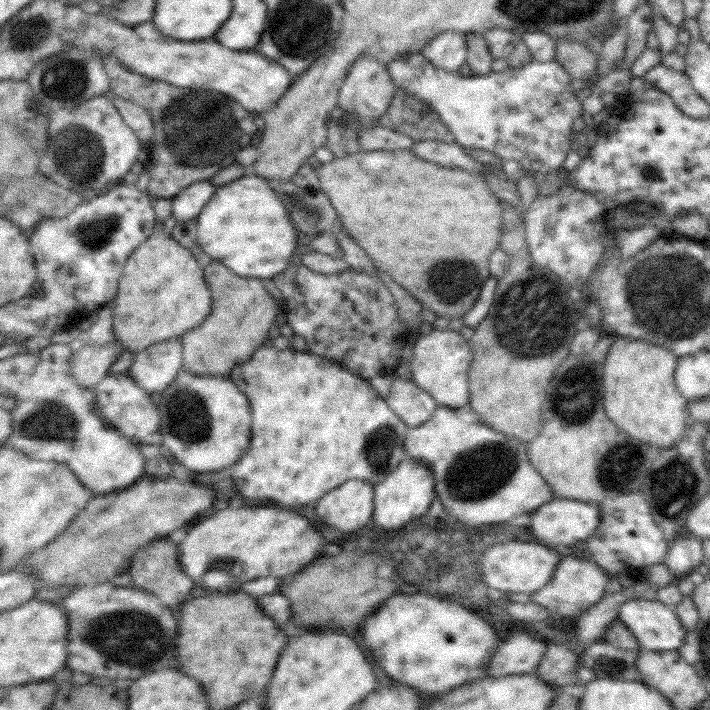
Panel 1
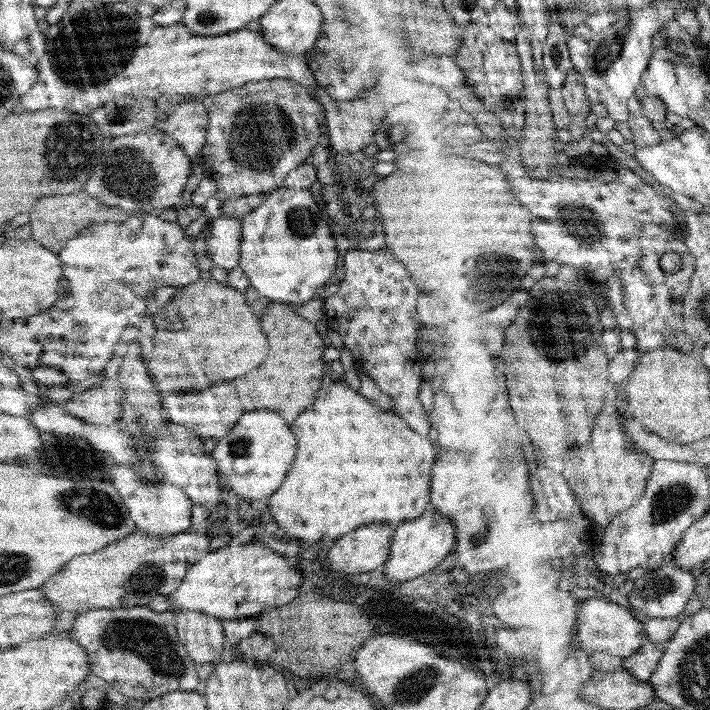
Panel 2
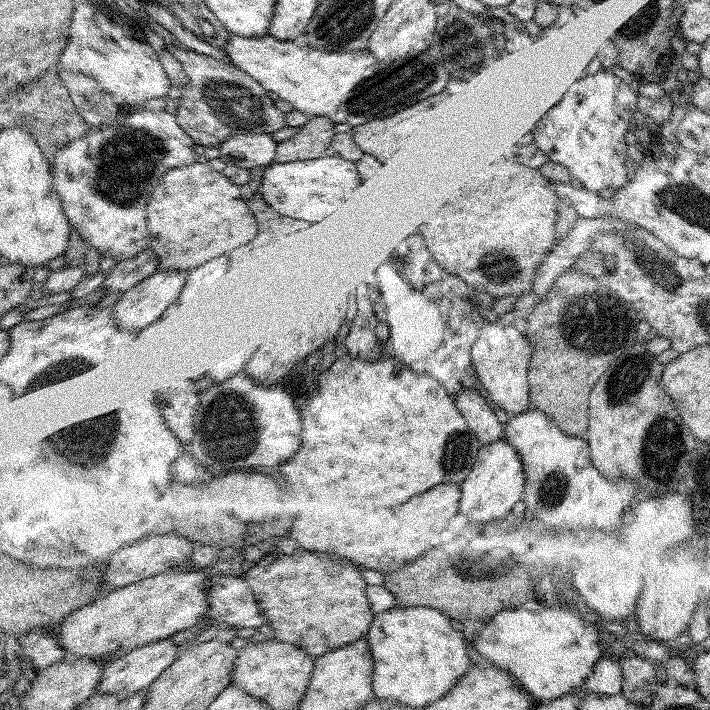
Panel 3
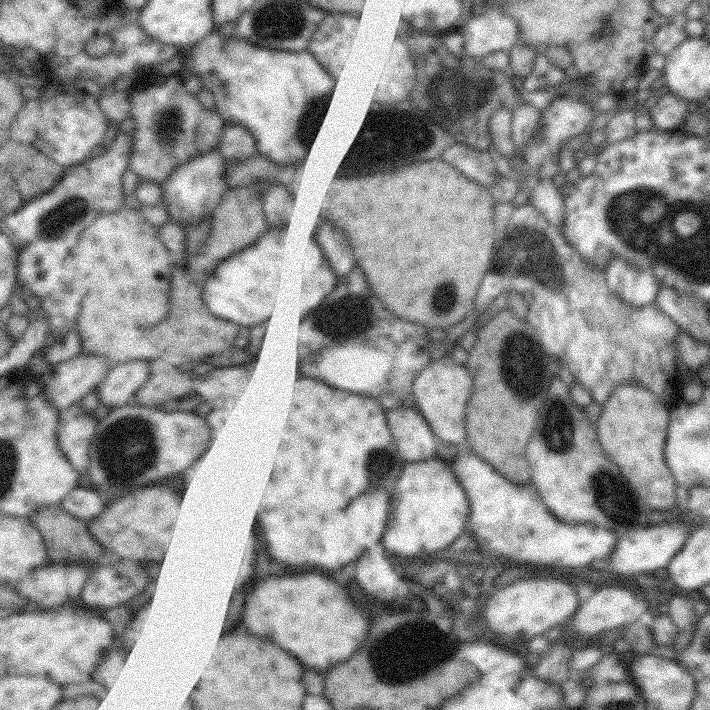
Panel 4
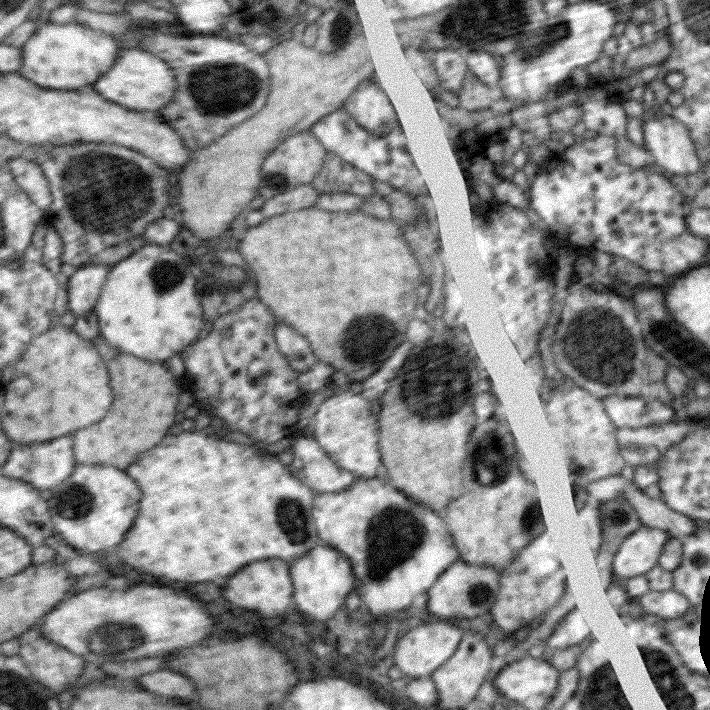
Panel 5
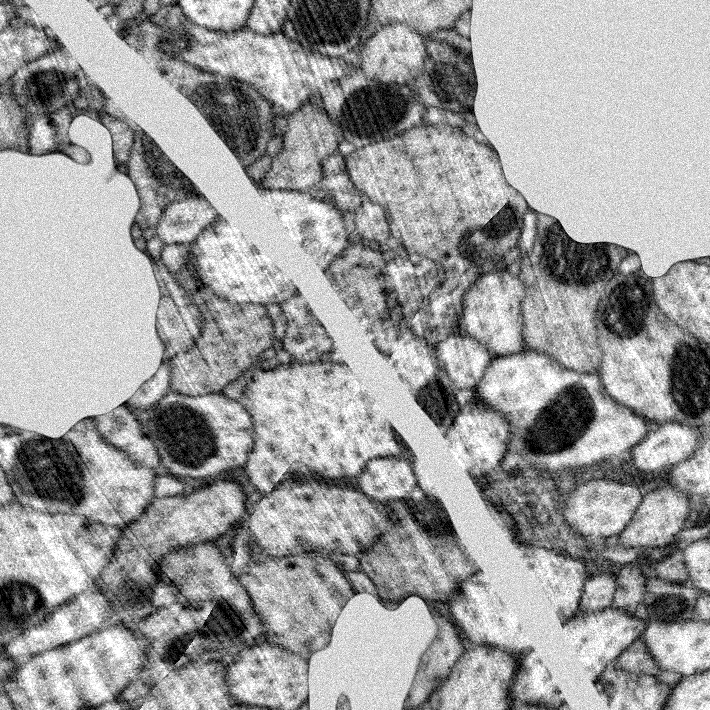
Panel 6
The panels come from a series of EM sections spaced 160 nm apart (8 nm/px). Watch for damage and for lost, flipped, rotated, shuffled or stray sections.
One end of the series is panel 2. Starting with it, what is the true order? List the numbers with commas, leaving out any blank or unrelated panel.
2, 5, 1, 6, 3, 4

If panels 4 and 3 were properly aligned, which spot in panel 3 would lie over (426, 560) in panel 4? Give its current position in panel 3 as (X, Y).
(509, 514)

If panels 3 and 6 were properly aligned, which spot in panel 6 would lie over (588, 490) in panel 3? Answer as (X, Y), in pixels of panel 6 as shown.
(621, 417)

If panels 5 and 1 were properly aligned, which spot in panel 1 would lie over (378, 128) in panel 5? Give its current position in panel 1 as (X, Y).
(451, 80)

